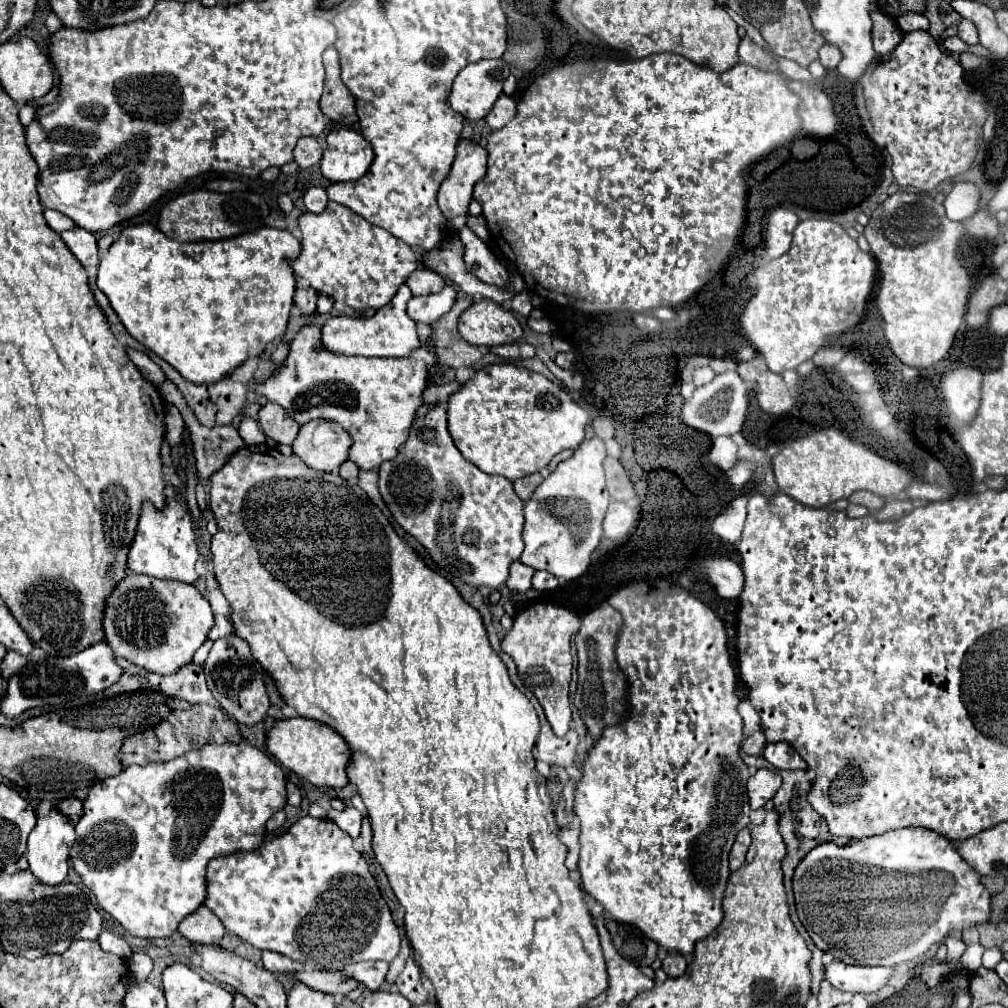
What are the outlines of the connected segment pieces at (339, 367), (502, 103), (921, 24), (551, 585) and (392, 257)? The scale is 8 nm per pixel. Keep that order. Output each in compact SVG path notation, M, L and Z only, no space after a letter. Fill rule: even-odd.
M309 324L291 340L291 352L281 370L267 380L249 384L249 388L265 396L269 402L283 406L299 424L305 424L313 418L325 418L341 424L355 442L349 450L349 460L353 460L361 470L373 470L379 468L383 460L393 460L399 452L399 446L407 440L417 418L417 410L423 406L427 382L429 368L425 362L415 358L341 358L329 354L321 348L321 328Z
M501 94L501 96L497 98L497 102L493 104L493 108L491 108L489 116L485 118L485 122L487 122L493 130L497 130L497 128L505 126L505 122L511 120L513 114L515 114L515 100L513 100L511 96L507 96L507 94Z
M903 14L901 18L897 18L897 24L903 32L913 32L913 30L927 30L929 28L929 20L923 14Z
M545 570L541 572L535 572L533 576L533 588L535 590L541 590L541 592L547 592L547 590L555 590L557 588L557 578Z
M329 202L321 214L305 212L297 222L303 238L301 252L291 262L295 278L305 278L313 290L347 302L355 312L363 314L367 308L379 310L391 302L397 288L417 270L417 256L411 246L337 202Z

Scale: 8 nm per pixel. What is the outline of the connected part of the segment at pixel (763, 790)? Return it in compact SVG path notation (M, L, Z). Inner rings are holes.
M761 768L757 770L749 782L747 782L747 790L749 790L749 804L751 808L761 808L765 806L769 800L773 800L773 796L777 794L777 790L781 788L781 776L775 770L767 770Z

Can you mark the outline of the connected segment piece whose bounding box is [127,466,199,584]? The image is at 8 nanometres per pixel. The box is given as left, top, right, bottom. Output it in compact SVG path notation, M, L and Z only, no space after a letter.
M183 466L177 468L179 488L171 496L165 496L165 506L155 508L151 502L143 502L137 532L127 556L127 568L135 574L147 574L153 578L165 580L179 580L193 584L199 574L195 570L199 548L195 546L195 530L193 530L193 516L187 508L185 484L183 484Z

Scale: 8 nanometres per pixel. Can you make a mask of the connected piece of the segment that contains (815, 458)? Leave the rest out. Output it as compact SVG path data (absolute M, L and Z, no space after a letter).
M823 428L789 442L773 456L773 472L783 494L811 508L825 508L835 500L849 498L857 490L869 490L883 498L897 496L913 482L913 474L907 468L871 452L837 428Z

